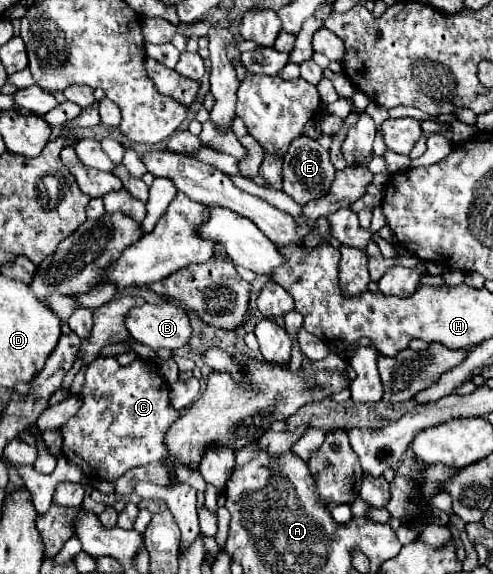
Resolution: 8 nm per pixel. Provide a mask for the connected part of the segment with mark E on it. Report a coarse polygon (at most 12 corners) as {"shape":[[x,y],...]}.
{"shape":[[308,137],[290,143],[282,185],[300,205],[328,193],[330,153]]}

